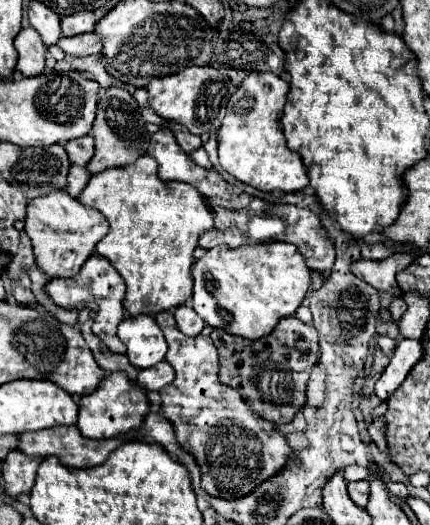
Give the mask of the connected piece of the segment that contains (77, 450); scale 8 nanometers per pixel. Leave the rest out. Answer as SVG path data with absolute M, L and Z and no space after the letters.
M72 425L72 427L50 427L50 429L42 429L42 431L30 431L30 433L22 433L18 443L18 451L26 453L28 457L34 459L46 459L46 457L58 457L58 461L70 469L82 469L82 467L96 467L102 461L106 461L106 457L122 443L134 439L134 433L128 433L124 437L114 437L114 439L84 439L80 435L80 431Z

